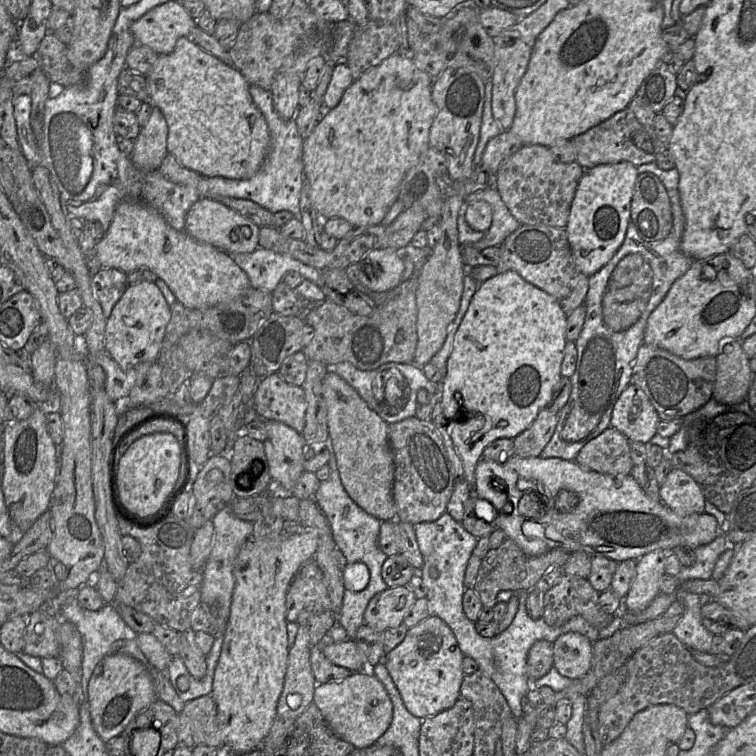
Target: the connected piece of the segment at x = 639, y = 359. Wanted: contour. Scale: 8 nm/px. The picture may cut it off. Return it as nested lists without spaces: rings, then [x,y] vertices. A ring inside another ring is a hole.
[[[642,343],[637,351],[631,383],[644,391],[660,421],[669,421],[682,419],[712,398],[715,374],[716,359],[713,356],[684,360],[664,349]]]

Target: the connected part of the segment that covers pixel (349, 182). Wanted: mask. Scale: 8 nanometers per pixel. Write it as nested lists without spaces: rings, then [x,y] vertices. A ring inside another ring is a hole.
[[[400,49],[356,79],[344,91],[336,107],[322,111],[323,118],[317,123],[311,135],[303,142],[304,181],[309,184],[310,200],[320,214],[320,219],[340,217],[347,220],[353,227],[377,225],[382,222],[392,205],[399,199],[402,182],[407,172],[417,164],[421,154],[430,148],[429,132],[436,116],[436,105],[432,100],[433,80],[434,78],[415,65],[410,52]]]

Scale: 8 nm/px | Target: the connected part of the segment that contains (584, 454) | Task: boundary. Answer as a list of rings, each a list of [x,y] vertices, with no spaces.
[[[613,427],[588,441],[574,460],[582,468],[609,475],[628,475],[632,460],[628,439]]]

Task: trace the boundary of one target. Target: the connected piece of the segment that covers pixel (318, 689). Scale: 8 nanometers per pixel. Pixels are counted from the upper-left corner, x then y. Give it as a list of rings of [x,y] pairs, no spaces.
[[[353,672],[342,681],[316,684],[313,703],[330,729],[355,748],[375,744],[391,724],[393,705],[383,684],[374,675]]]

